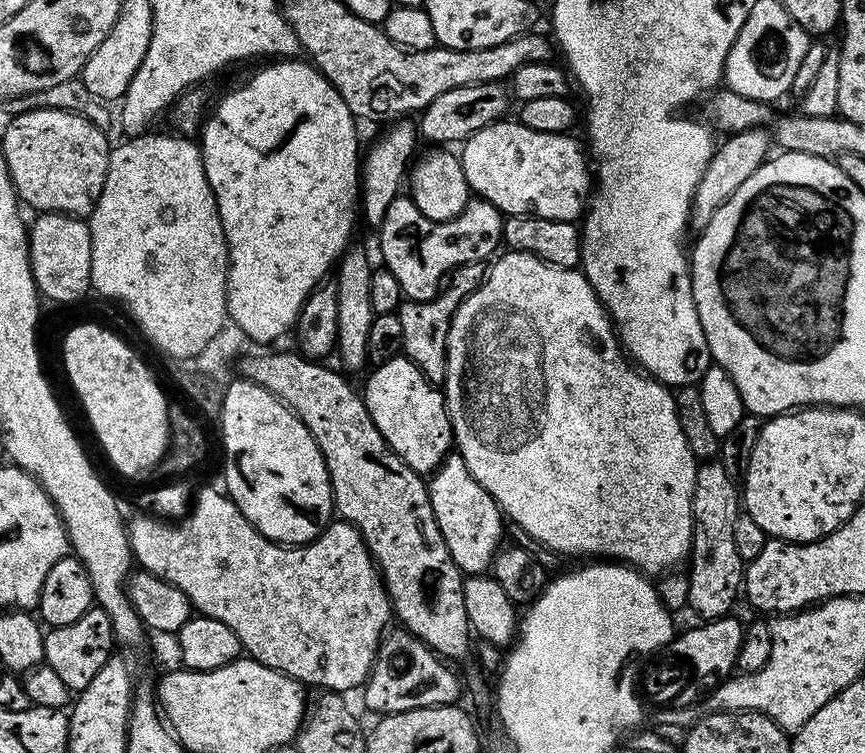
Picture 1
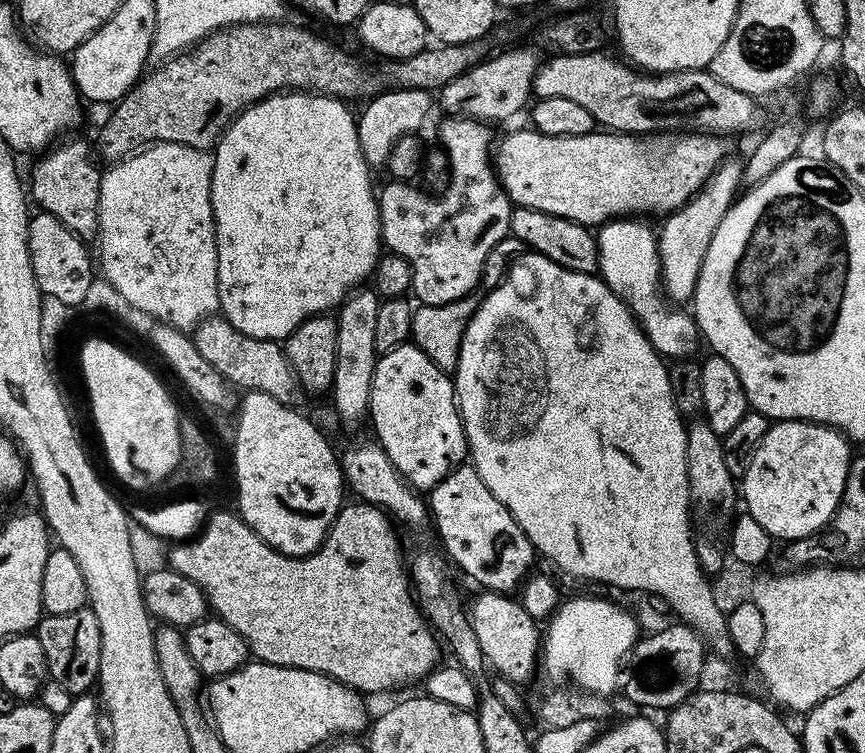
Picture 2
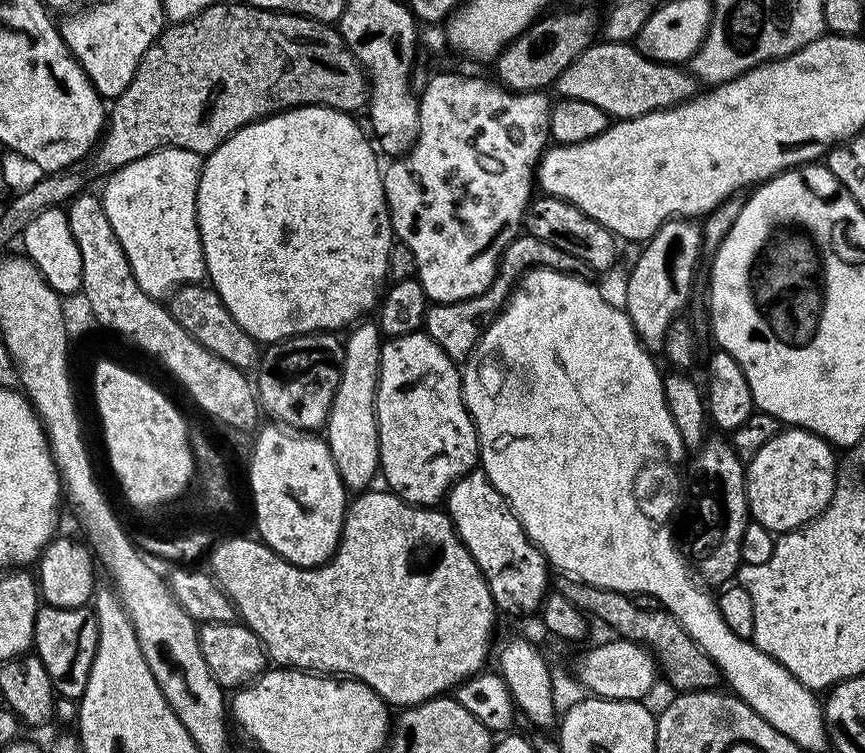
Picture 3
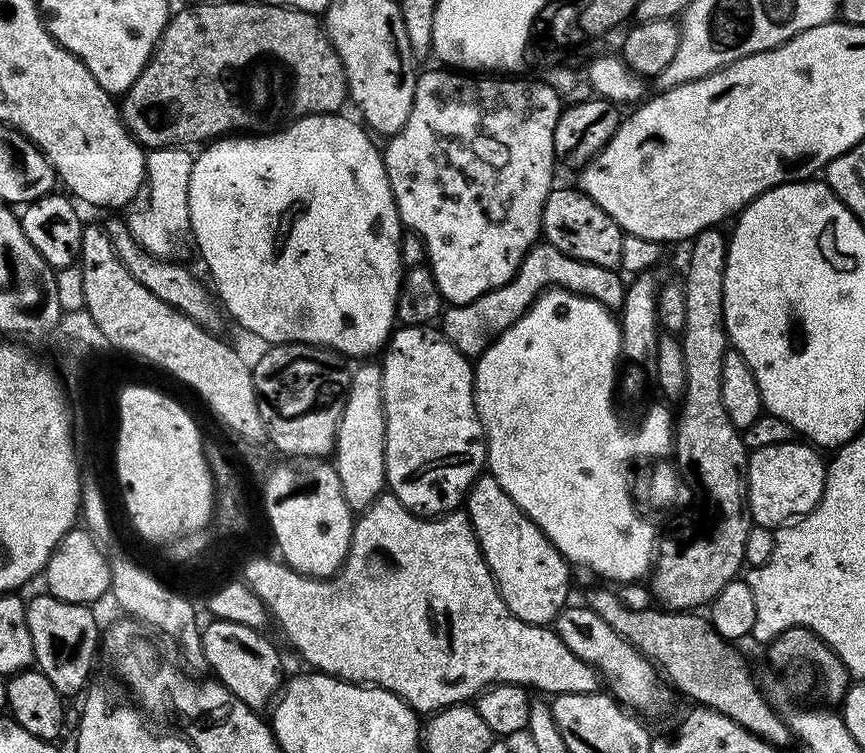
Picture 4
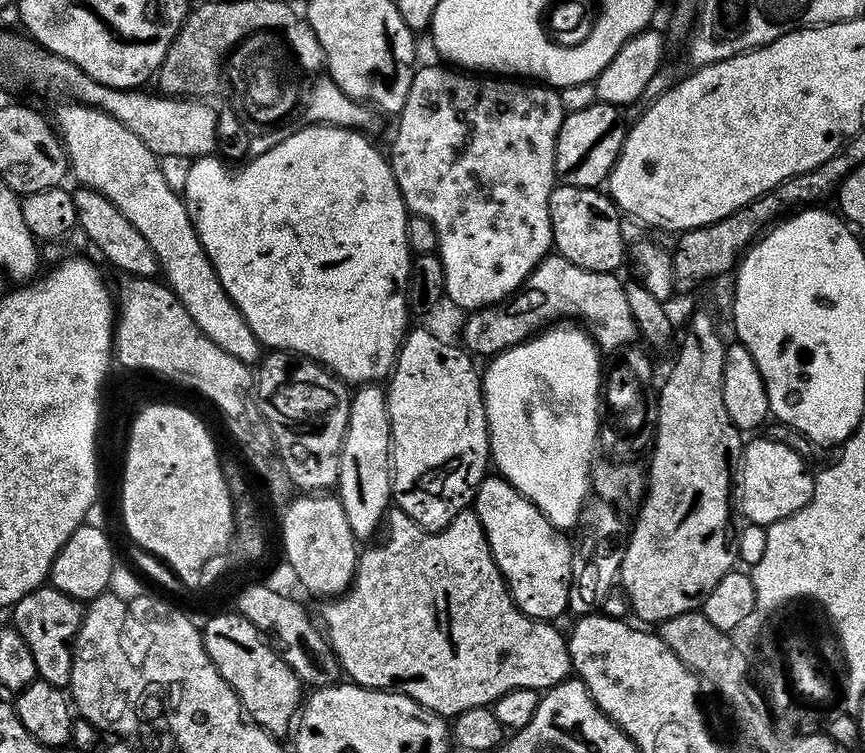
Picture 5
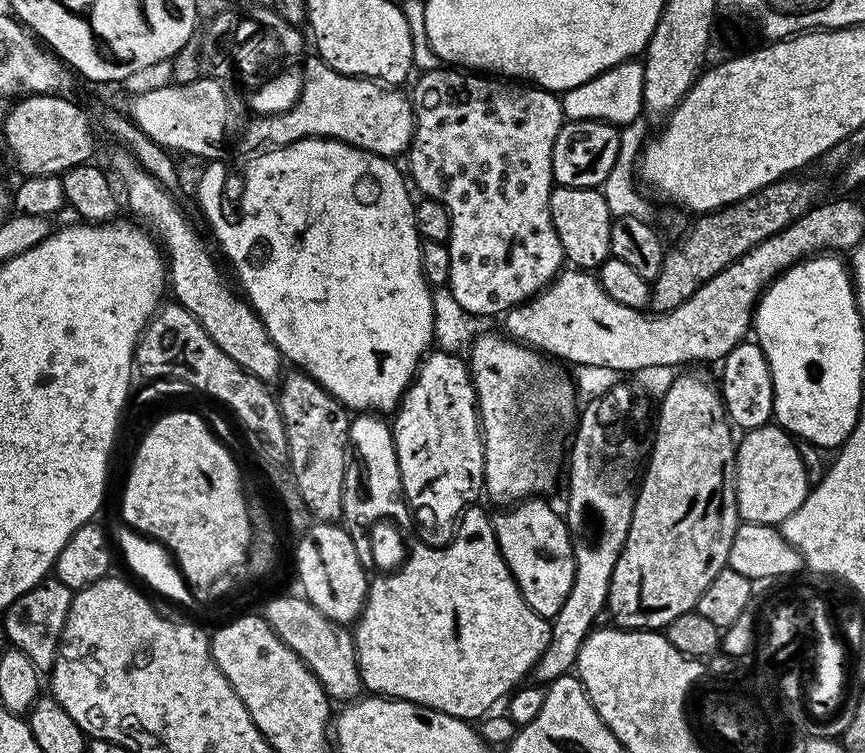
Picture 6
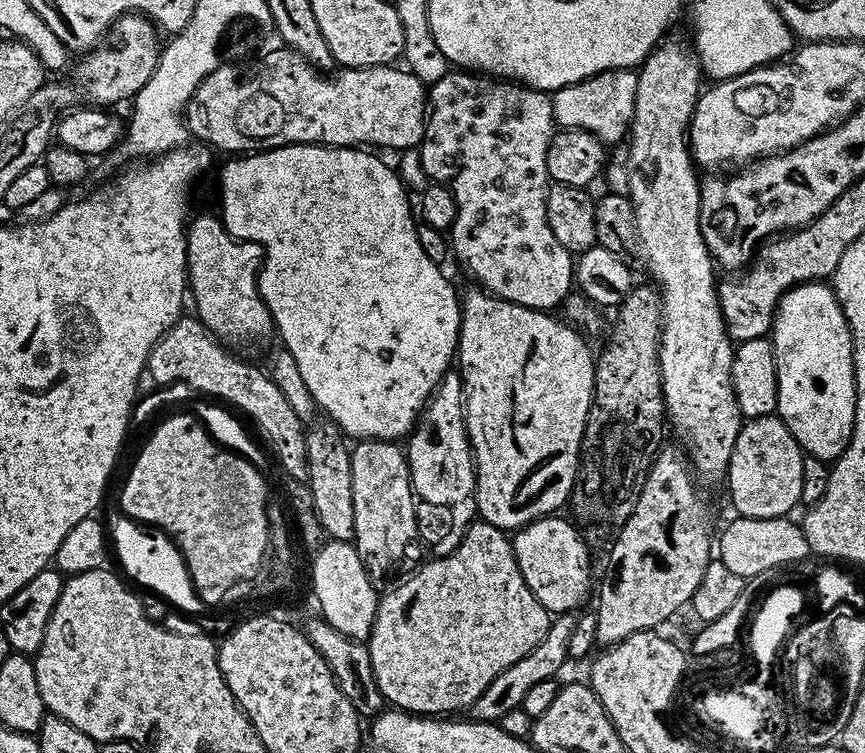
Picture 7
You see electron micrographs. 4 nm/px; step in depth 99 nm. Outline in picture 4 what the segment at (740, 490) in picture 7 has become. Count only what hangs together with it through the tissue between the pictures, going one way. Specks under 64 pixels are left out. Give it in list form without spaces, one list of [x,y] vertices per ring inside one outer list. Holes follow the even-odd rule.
[[[811,443],[757,448],[748,458],[748,510],[759,527],[775,529],[814,510],[824,493],[825,457]]]

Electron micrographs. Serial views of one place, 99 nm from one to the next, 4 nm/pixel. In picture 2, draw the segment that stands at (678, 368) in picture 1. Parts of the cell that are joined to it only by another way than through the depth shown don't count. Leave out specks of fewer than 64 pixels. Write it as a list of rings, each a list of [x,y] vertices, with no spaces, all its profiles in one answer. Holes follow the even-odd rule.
[[[640,218],[609,220],[599,229],[596,245],[600,255],[598,275],[614,295],[620,297],[640,323],[657,352],[673,361],[695,357],[696,347],[702,344],[695,319],[679,307],[666,302],[660,282],[660,255],[656,245],[657,233]]]

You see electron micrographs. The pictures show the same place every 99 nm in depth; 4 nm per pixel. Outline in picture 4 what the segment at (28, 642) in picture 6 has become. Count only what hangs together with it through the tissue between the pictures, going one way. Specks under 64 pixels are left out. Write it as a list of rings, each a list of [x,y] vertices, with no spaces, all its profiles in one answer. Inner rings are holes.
[[[47,594],[36,596],[32,601],[29,599],[24,609],[26,626],[30,626],[30,642],[34,642],[35,667],[50,678],[54,690],[58,690],[61,696],[79,697],[89,687],[88,675],[96,656],[98,660],[98,645],[102,640],[102,628],[96,625],[93,609],[86,604],[62,602],[62,598]]]

